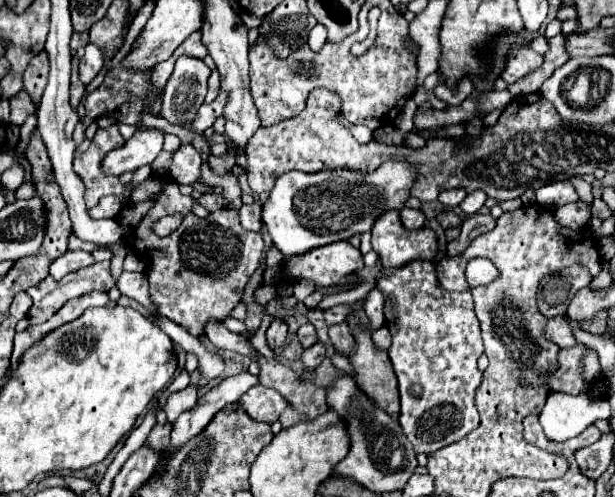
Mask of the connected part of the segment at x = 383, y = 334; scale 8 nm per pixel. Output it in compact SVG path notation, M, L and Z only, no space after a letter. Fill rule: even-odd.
M383 325L381 329L373 331L373 341L375 341L375 345L377 345L379 349L389 349L389 345L391 345L391 335L389 335L389 329Z

